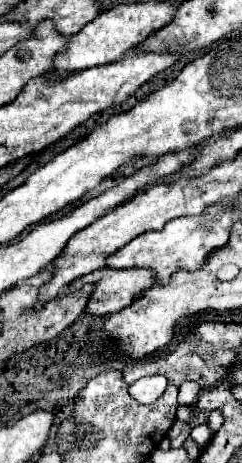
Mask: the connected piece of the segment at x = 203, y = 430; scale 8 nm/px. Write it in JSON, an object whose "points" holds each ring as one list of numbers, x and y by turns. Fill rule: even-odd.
{"points":[[207,424,199,425,190,433,190,437,199,445,208,443,213,435]]}

